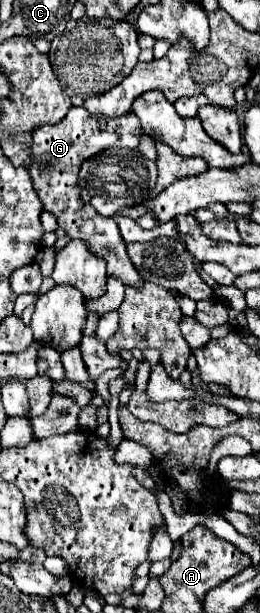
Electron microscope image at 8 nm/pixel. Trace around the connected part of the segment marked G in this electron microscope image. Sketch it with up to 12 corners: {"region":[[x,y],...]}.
{"region":[[72,107],[34,131],[30,171],[44,209],[142,287],[114,219],[80,201],[82,161],[136,149],[134,113],[96,121]]}

